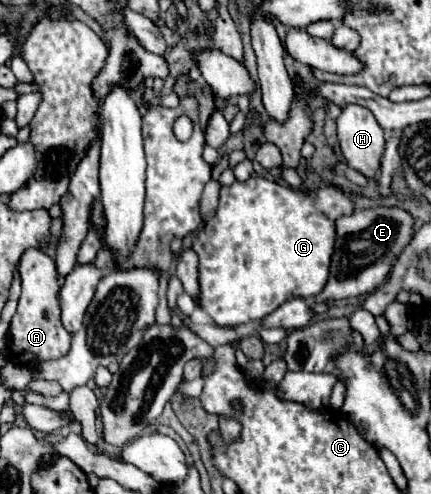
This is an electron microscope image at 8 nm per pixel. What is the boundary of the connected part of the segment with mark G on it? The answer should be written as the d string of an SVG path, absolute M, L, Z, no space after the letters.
M251 176L247 182L233 182L231 186L223 186L221 188L221 198L219 198L219 206L217 206L217 212L213 214L213 218L209 218L205 222L205 226L195 234L193 238L193 250L197 252L199 256L199 296L197 296L197 304L201 306L201 310L205 310L213 322L217 326L223 326L223 328L235 328L239 324L247 324L247 322L259 322L263 320L265 316L269 316L273 310L277 310L283 302L287 302L289 298L295 298L295 296L303 296L303 298L311 298L311 296L317 296L325 282L327 282L327 276L329 276L329 264L331 264L331 254L333 254L333 244L335 244L335 228L333 228L333 218L325 214L325 208L339 208L339 216L343 214L351 214L353 212L353 206L351 206L351 200L339 190L339 188L319 188L319 192L315 192L313 196L305 194L303 190L291 190L291 188L285 188L285 186L279 186L277 182L271 182L271 180L265 180L265 178L257 178L257 176Z

